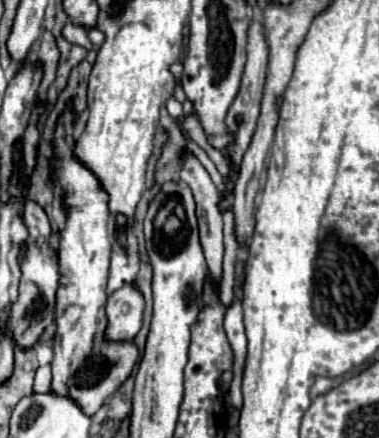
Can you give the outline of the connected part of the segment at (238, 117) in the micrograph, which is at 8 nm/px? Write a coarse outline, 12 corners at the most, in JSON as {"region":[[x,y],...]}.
{"region":[[252,19],[248,61],[240,93],[226,125],[234,145],[226,151],[234,165],[256,129],[268,71],[264,27]]}

